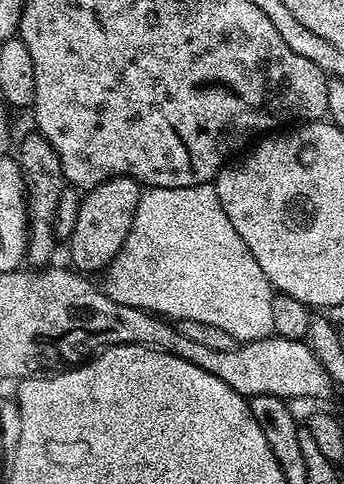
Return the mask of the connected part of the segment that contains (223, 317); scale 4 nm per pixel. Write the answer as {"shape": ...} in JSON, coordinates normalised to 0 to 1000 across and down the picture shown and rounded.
{"shape":[[[619,380],[427,388],[395,428],[384,477],[372,477],[360,510],[349,510],[302,570],[323,589],[320,616],[372,634],[424,638],[433,647],[509,665],[567,663],[576,671],[602,671],[610,680],[637,680],[683,696],[677,702],[692,709],[753,705],[759,696],[794,690],[791,618],[802,599],[767,560],[756,560],[756,543],[744,543],[709,494],[698,494],[663,444],[651,444],[651,428],[640,428],[640,411]]]}

